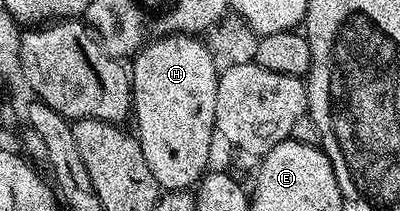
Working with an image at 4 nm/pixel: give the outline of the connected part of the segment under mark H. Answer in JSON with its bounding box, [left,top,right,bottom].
[131,33,218,192]

